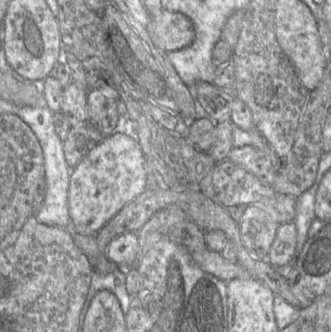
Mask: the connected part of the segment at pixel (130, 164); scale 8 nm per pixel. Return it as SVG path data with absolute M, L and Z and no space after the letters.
M119 132L91 148L72 169L68 190L69 215L78 234L96 235L125 205L146 190L147 159L138 141Z

